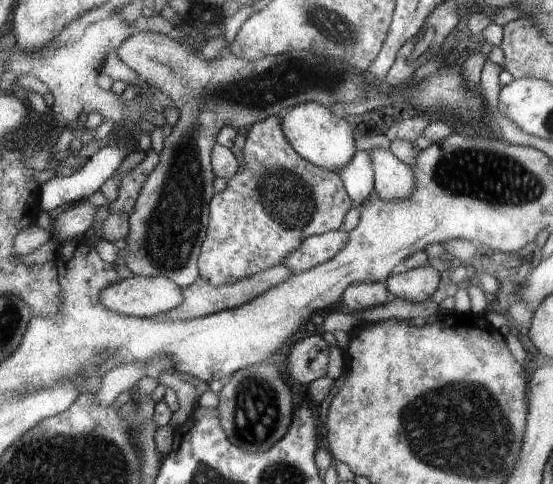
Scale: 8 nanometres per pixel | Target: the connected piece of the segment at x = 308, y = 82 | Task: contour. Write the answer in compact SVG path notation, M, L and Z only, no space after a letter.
M139 31L127 37L117 50L126 65L143 77L163 100L171 101L180 112L178 122L172 128L170 136L164 140L160 163L142 186L135 210L129 217L131 232L126 239L126 265L137 275L167 277L181 288L189 288L201 276L199 257L209 231L211 204L217 195L214 189L217 175L213 170L212 149L217 144L218 133L226 125L245 133L254 124L260 124L268 117L286 112L298 104L318 102L332 107L336 103L358 102L364 98L373 101L375 94L388 94L397 87L387 87L384 81L381 89L374 92L363 81L364 71L359 72L342 60L325 58L308 50L288 50L286 53L266 56L256 61L246 61L232 52L222 53L221 58L208 63L192 47L186 46L182 40L166 34Z

